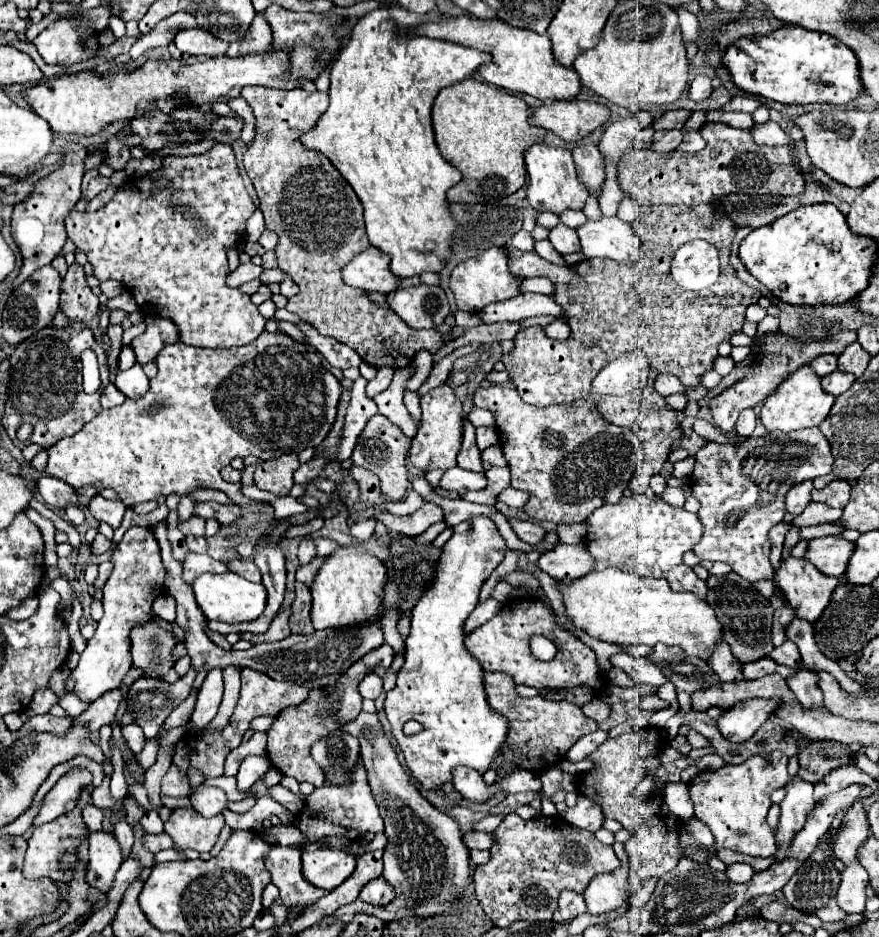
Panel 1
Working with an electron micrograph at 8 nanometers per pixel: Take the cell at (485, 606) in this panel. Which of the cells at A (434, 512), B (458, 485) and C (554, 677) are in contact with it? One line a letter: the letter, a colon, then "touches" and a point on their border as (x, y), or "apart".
A: apart
B: apart
C: touches (486, 621)

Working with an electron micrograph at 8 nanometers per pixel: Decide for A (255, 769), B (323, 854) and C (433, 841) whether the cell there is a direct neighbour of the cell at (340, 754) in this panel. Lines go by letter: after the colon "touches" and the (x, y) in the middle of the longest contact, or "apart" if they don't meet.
A: apart
B: apart
C: touches (355, 737)

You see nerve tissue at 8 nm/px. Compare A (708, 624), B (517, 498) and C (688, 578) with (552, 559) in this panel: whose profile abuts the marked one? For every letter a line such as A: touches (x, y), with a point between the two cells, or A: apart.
A: touches (575, 578)
B: apart
C: touches (590, 554)

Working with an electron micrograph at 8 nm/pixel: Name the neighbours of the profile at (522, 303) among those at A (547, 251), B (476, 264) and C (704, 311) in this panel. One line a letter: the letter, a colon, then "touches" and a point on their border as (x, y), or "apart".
A: apart
B: touches (496, 301)
C: touches (558, 304)

